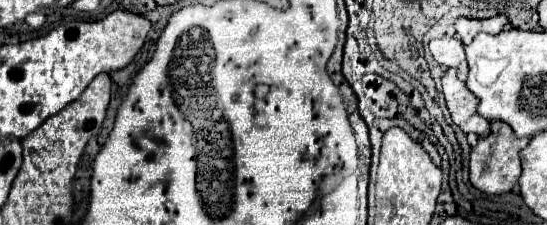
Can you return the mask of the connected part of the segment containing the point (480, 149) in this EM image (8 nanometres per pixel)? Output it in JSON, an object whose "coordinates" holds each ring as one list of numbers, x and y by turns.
{"coordinates":[[491,121,491,133,473,147,471,151,471,163,469,163,469,181,475,189,487,193,487,195,501,195,513,189,521,175,521,163,519,163,519,151,529,143,529,139,515,137,513,129,503,121]]}

